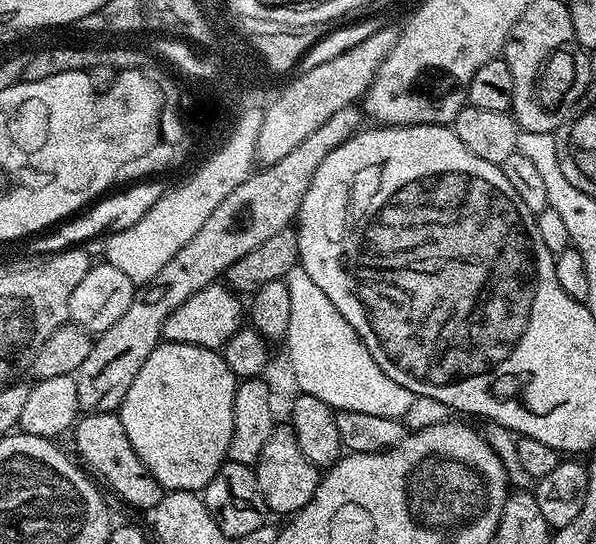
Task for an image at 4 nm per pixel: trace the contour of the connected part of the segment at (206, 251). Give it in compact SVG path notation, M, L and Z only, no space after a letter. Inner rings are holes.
M359 105L338 108L338 112L334 112L334 116L330 116L330 120L326 120L322 128L310 132L310 136L306 136L306 140L302 140L302 144L298 144L294 152L286 152L286 156L282 156L282 160L278 160L272 166L264 166L249 174L245 182L238 184L238 188L234 188L234 192L230 192L230 196L226 196L226 200L222 200L222 204L218 204L218 208L210 212L210 220L206 220L206 224L202 224L202 228L194 232L194 240L190 240L186 248L181 248L165 264L162 272L158 272L158 276L154 276L148 283L137 289L130 308L126 308L124 315L111 328L106 328L106 332L99 334L90 348L90 356L82 360L82 368L78 368L75 372L78 384L78 404L84 414L98 412L110 414L119 411L126 392L130 392L130 384L134 384L134 376L138 376L142 364L146 364L146 356L150 356L150 352L154 352L154 348L162 341L166 316L170 316L170 312L178 308L182 300L190 300L194 292L213 285L219 279L216 278L219 274L220 277L227 275L230 264L234 264L234 260L246 256L246 252L258 248L258 244L264 243L265 240L270 240L274 232L287 230L297 221L302 200L314 180L314 172L322 164L322 160L326 160L326 156L334 152L334 148L341 146L346 139L351 138L361 129L360 118L362 119L362 110Z

